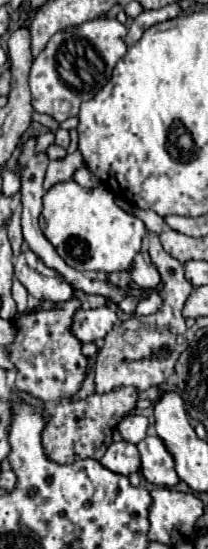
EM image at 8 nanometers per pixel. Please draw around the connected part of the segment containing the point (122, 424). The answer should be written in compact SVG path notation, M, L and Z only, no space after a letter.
M127 415L117 425L117 431L121 433L121 437L129 443L139 443L141 439L145 439L147 429L149 429L149 421L147 417L141 417L141 415Z

